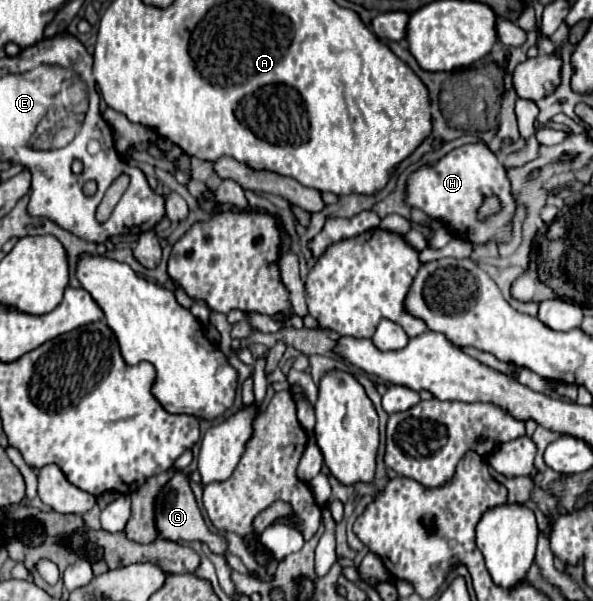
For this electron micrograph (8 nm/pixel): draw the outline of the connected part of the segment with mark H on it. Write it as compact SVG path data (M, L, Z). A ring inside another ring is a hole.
M471 143L463 145L455 151L451 151L447 157L443 157L437 167L423 167L421 171L413 173L409 177L409 187L407 187L407 203L411 207L423 209L429 217L437 217L447 223L449 231L453 235L465 237L471 243L487 243L489 239L509 239L509 227L507 223L511 221L515 213L515 203L511 199L511 185L507 179L507 173L499 159L487 149L483 143ZM497 195L501 199L501 211L493 213L489 221L479 219L479 207L483 199Z

